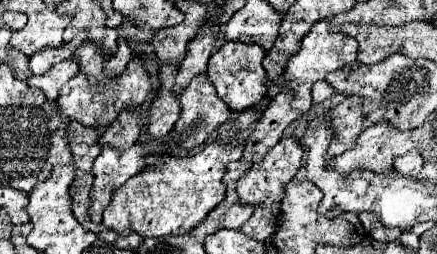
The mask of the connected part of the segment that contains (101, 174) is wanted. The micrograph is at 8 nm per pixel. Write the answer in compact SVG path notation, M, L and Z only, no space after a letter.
M134 144L128 150L116 150L116 148L102 148L98 158L92 166L92 202L88 208L88 216L92 222L102 222L102 212L110 202L110 196L114 190L118 190L128 178L138 174L146 166L146 150L142 144Z

